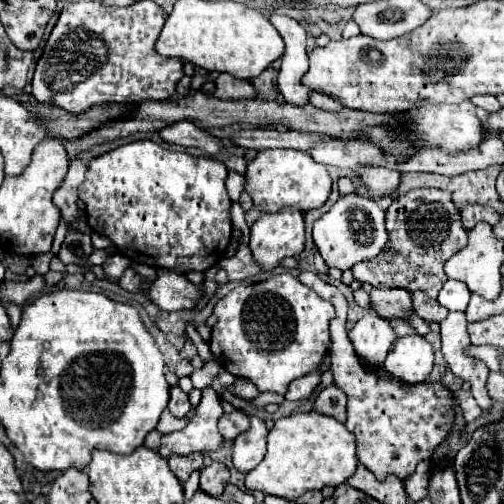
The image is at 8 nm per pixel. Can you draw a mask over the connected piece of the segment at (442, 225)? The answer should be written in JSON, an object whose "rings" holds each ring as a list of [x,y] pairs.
{"rings":[[[414,189],[396,197],[386,211],[386,229],[390,233],[386,249],[374,261],[354,265],[354,279],[370,283],[372,287],[400,287],[410,293],[424,291],[426,295],[436,297],[448,279],[444,263],[468,243],[468,233],[462,227],[460,211],[452,203],[450,193],[442,189]]]}

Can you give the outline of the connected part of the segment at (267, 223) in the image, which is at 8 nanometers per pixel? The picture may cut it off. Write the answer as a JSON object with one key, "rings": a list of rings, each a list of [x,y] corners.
{"rings":[[[286,207],[278,213],[264,213],[250,229],[250,251],[262,271],[272,271],[284,257],[298,257],[304,251],[304,217],[298,209]]]}

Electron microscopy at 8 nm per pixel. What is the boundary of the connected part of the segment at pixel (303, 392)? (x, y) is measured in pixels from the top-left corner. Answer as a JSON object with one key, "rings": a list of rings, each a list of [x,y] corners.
{"rings":[[[312,371],[310,375],[306,377],[300,377],[300,379],[294,379],[288,387],[288,393],[284,395],[288,401],[298,401],[298,399],[308,399],[314,389],[320,385],[320,373],[318,371]]]}

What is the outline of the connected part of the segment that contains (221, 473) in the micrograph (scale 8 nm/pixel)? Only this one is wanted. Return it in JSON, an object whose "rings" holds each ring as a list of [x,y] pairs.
{"rings":[[[212,461],[208,463],[202,471],[200,471],[200,489],[212,497],[220,497],[224,487],[230,481],[230,473],[226,469],[226,465]]]}

